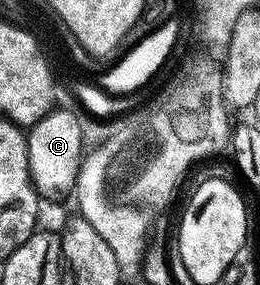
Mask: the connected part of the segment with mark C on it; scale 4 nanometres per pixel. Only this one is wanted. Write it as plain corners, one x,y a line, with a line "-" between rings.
52,108
36,125
26,130
31,186
44,202
59,201
62,197
70,198
74,194
75,182
81,176
79,164
85,154
78,114
59,108

